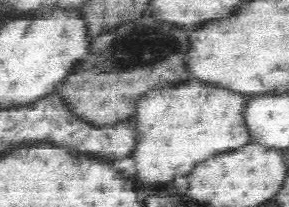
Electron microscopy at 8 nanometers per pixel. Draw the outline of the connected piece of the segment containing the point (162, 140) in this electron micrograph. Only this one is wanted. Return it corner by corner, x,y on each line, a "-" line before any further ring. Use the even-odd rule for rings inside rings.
190,80
185,86
163,87
150,89
142,93
135,114
131,118
131,124
137,130
135,144
129,152
131,160
135,162
135,176
145,184
160,184
165,186
175,176
185,176
191,172
191,168
199,162
205,162
207,158
213,158
219,152
238,149
249,144
249,133
243,125
239,110
245,98
239,93
211,87
199,81

